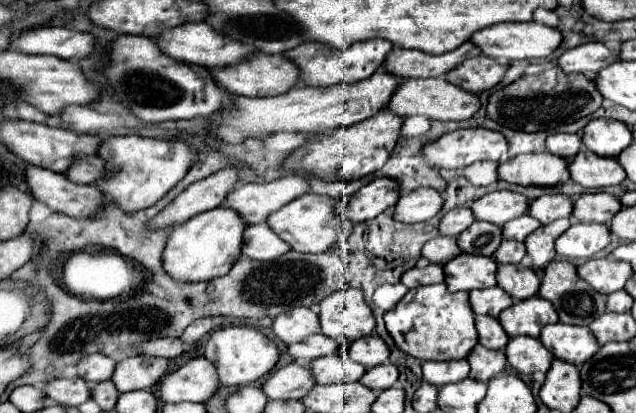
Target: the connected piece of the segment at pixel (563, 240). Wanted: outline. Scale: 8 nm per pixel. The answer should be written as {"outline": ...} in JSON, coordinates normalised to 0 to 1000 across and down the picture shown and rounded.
{"outline":[[[898,540],[898,550],[873,584],[876,617],[904,627],[904,622],[932,622],[945,613],[961,588],[958,545],[945,540]]]}

